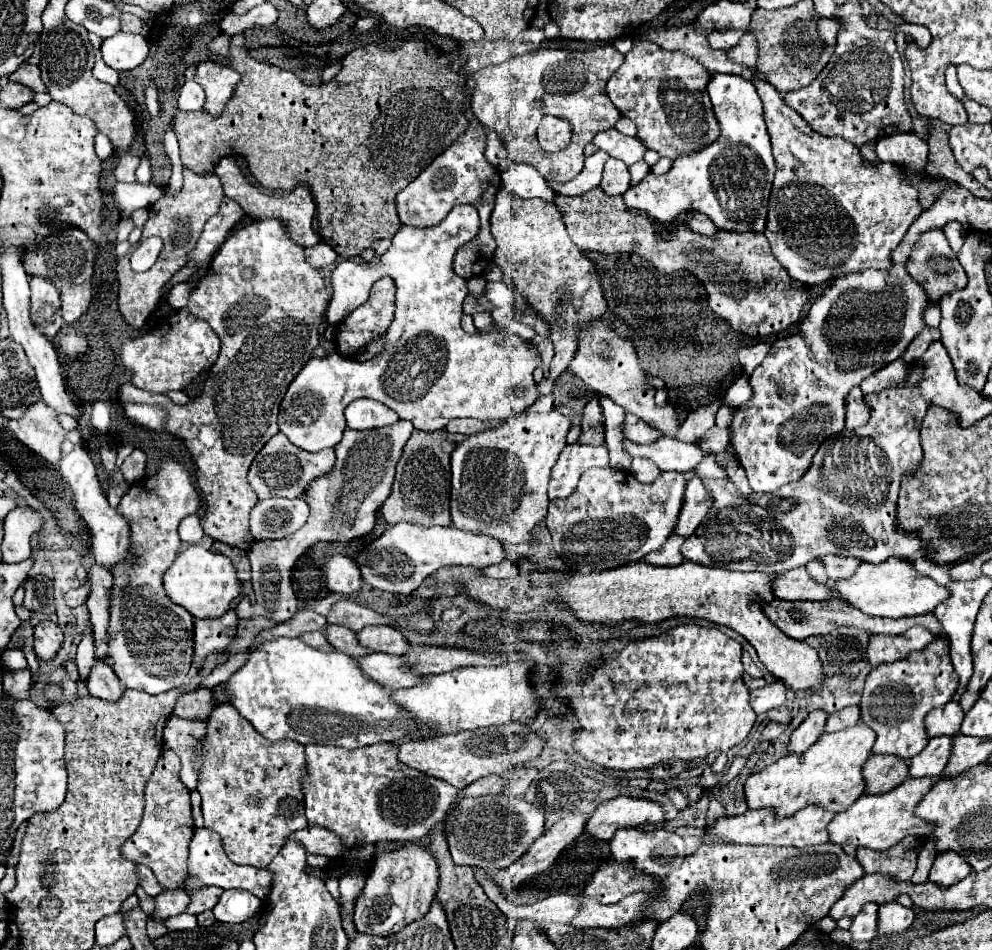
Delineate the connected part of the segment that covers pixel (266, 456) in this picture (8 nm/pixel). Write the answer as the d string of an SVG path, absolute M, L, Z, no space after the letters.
M279 432L255 456L255 460L251 464L251 470L249 470L249 484L257 492L259 500L267 500L267 498L273 498L273 496L281 496L281 498L289 498L289 500L301 498L311 480L331 472L333 462L335 462L333 448L309 454L309 452L297 448L295 444L291 444L289 438Z

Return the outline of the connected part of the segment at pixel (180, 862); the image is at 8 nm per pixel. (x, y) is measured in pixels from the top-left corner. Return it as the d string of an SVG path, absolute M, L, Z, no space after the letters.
M165 748L161 752L161 758L155 766L151 780L147 782L143 820L135 836L131 836L131 840L127 840L121 848L127 860L149 866L153 874L157 876L159 884L163 884L163 888L183 886L183 880L187 878L187 848L193 838L193 816L191 816L189 790L179 780L179 770L181 770L179 756L173 750Z

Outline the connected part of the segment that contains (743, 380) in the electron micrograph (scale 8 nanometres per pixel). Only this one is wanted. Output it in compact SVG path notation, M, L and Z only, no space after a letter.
M741 376L741 378L737 378L737 380L731 384L731 388L727 390L725 400L727 400L731 406L735 406L735 404L745 404L745 402L751 398L751 388L749 388L747 380L749 380L749 376Z

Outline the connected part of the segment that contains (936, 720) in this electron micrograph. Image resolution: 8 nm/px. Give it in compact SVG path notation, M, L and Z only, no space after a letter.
M951 700L949 704L935 708L925 716L925 732L929 738L957 736L961 722L963 722L963 710L959 708L959 702Z

